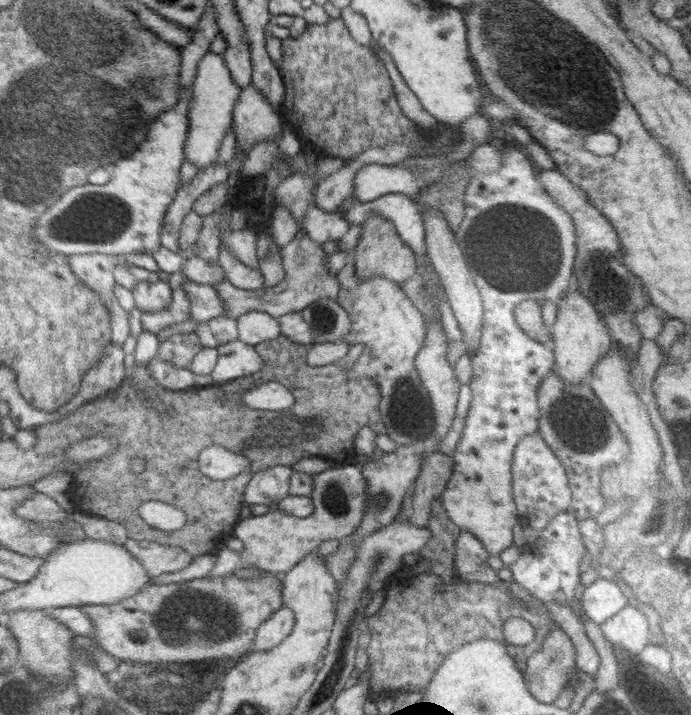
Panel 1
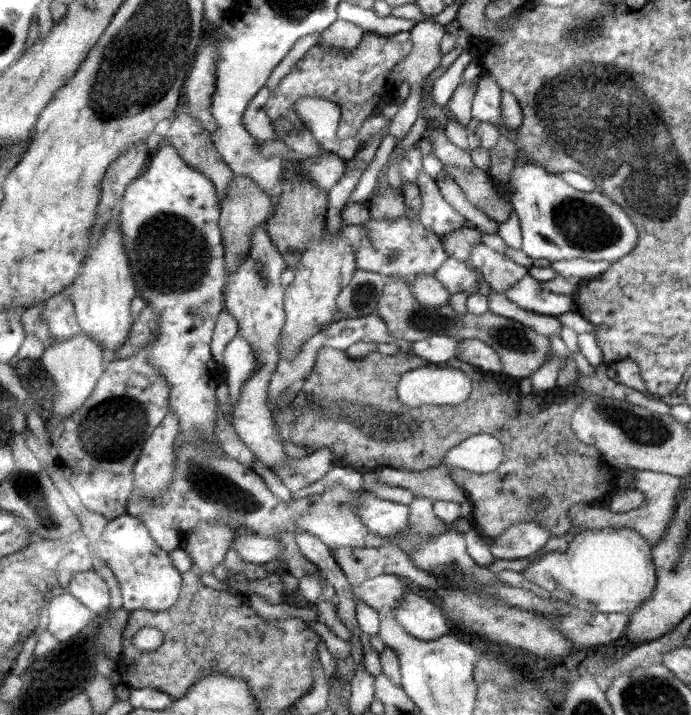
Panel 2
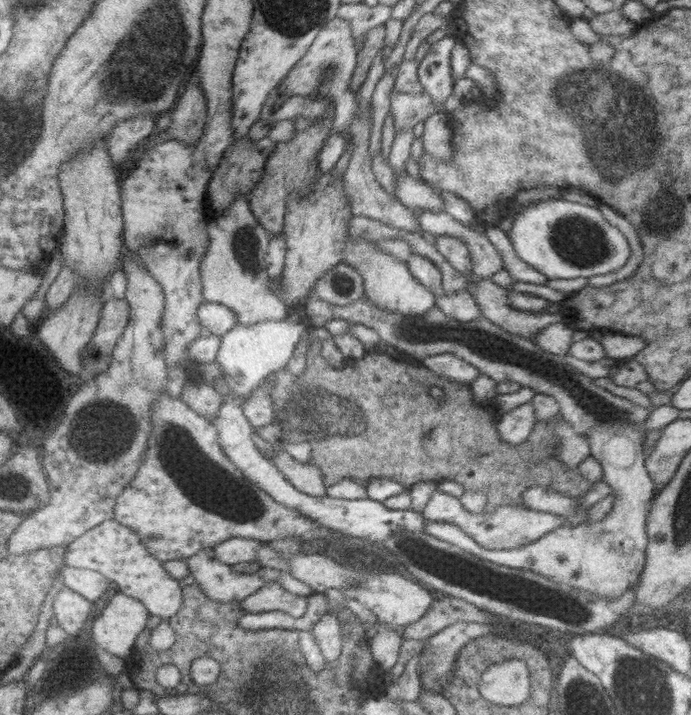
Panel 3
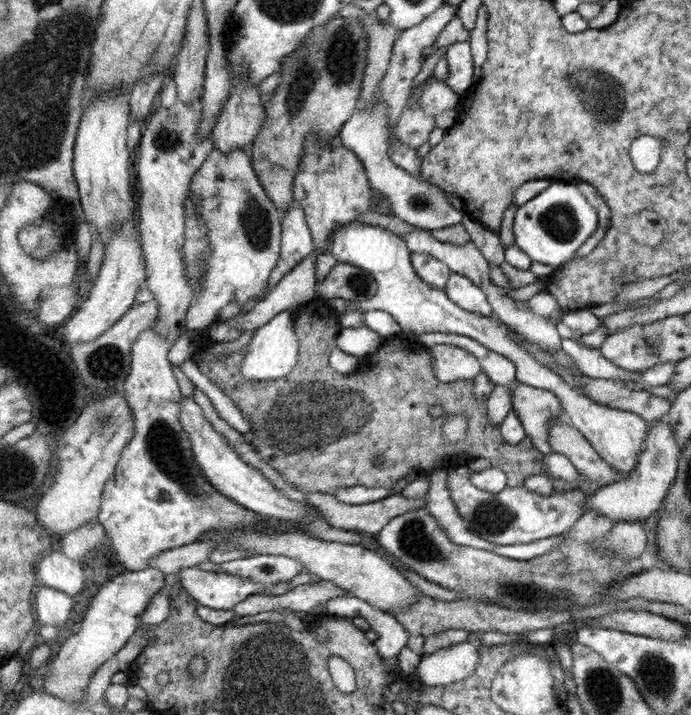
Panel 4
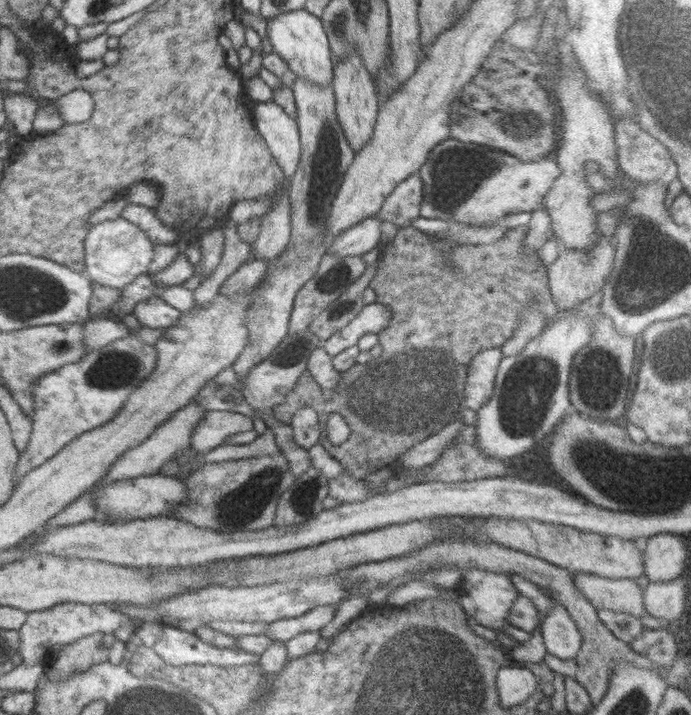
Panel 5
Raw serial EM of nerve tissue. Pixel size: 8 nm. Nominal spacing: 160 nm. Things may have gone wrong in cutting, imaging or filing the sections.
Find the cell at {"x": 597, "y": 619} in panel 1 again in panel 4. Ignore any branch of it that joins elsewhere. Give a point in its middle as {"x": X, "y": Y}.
{"x": 57, "y": 571}

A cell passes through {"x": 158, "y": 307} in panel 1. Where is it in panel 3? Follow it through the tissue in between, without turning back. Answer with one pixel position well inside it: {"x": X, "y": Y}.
{"x": 494, "y": 304}

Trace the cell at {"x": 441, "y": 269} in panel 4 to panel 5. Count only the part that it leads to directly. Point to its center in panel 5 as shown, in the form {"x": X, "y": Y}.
{"x": 324, "y": 150}

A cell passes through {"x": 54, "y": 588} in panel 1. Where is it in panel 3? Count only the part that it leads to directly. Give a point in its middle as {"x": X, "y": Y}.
{"x": 605, "y": 559}

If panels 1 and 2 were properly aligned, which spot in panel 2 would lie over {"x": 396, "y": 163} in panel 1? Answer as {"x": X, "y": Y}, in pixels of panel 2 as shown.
{"x": 274, "y": 168}

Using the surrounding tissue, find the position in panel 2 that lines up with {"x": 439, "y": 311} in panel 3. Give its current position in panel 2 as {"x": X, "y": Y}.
{"x": 455, "y": 305}

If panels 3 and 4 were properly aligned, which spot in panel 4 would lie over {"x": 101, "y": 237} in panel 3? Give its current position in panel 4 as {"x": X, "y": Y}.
{"x": 124, "y": 247}

